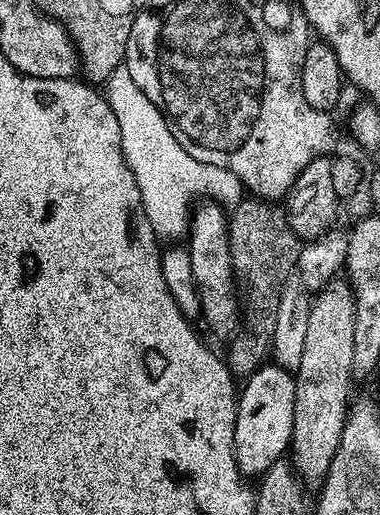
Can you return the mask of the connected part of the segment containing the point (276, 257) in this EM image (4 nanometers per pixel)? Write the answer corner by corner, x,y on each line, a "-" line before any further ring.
249,195
232,206
227,217
231,263
234,274
243,286
243,328
228,342
230,345
227,364
230,373
241,379
251,376
254,371
266,364
267,358
270,356
275,331
275,311
279,311
279,295
283,291
286,281
290,280
291,274
296,270
297,260
301,254
302,238
297,237
293,228
289,226
286,210
282,206
280,209
277,205
280,204

